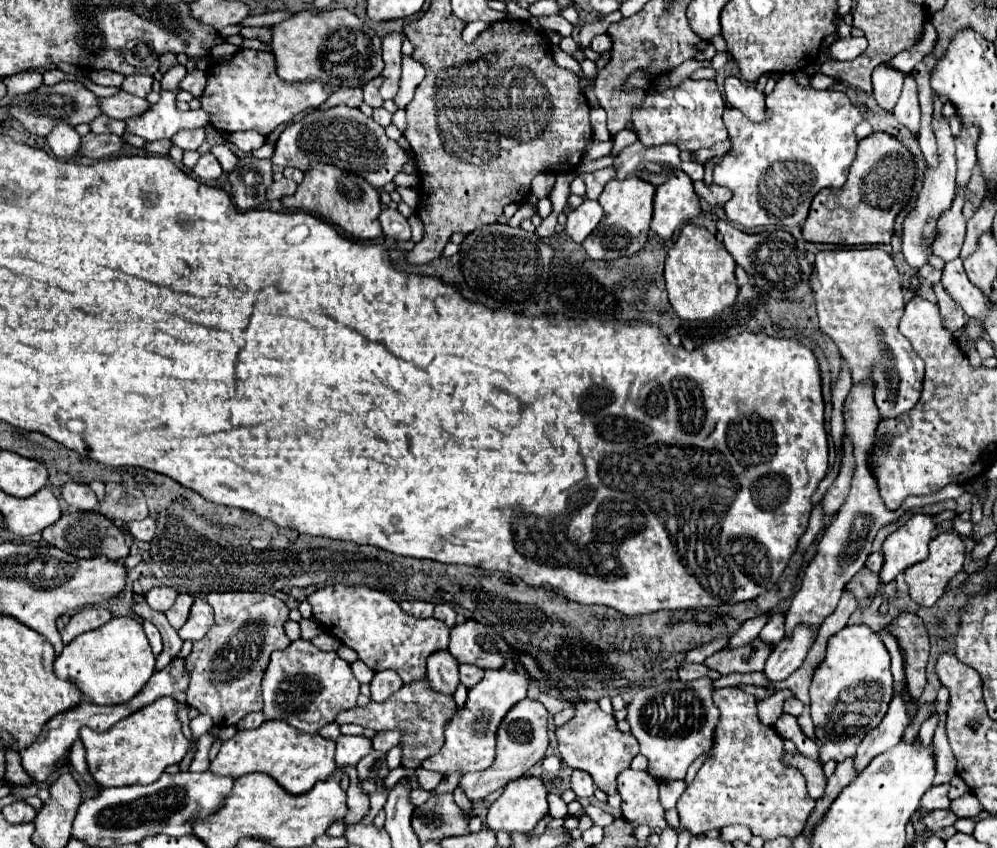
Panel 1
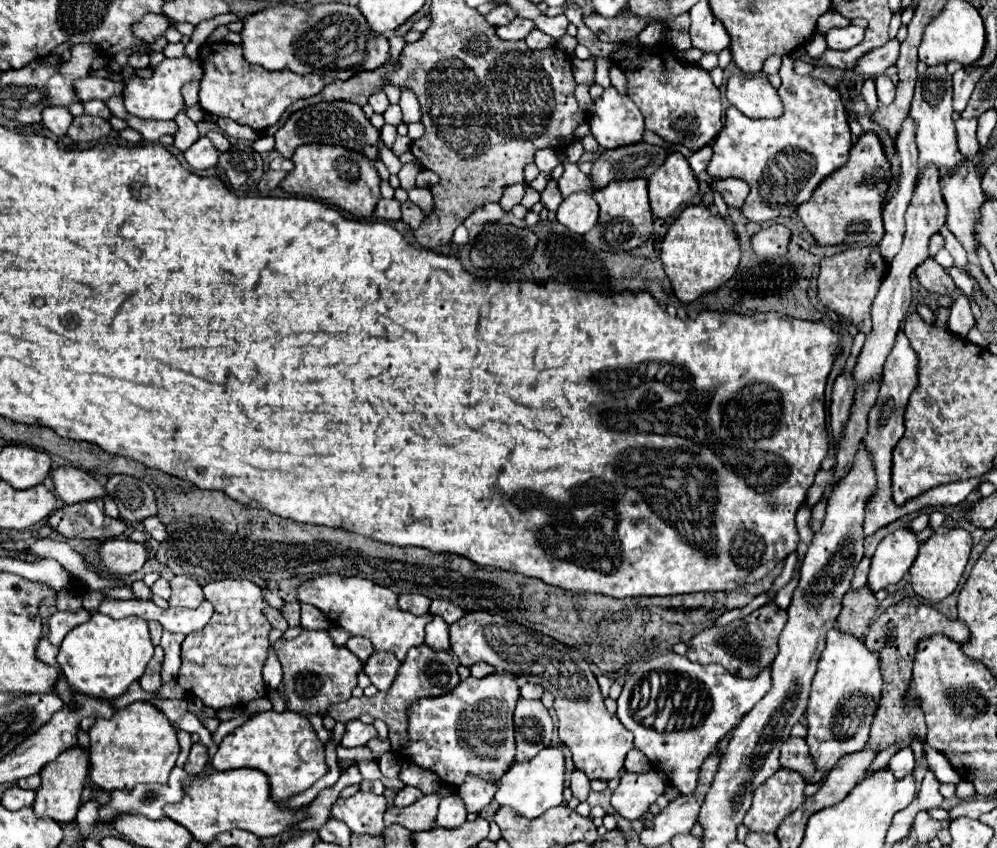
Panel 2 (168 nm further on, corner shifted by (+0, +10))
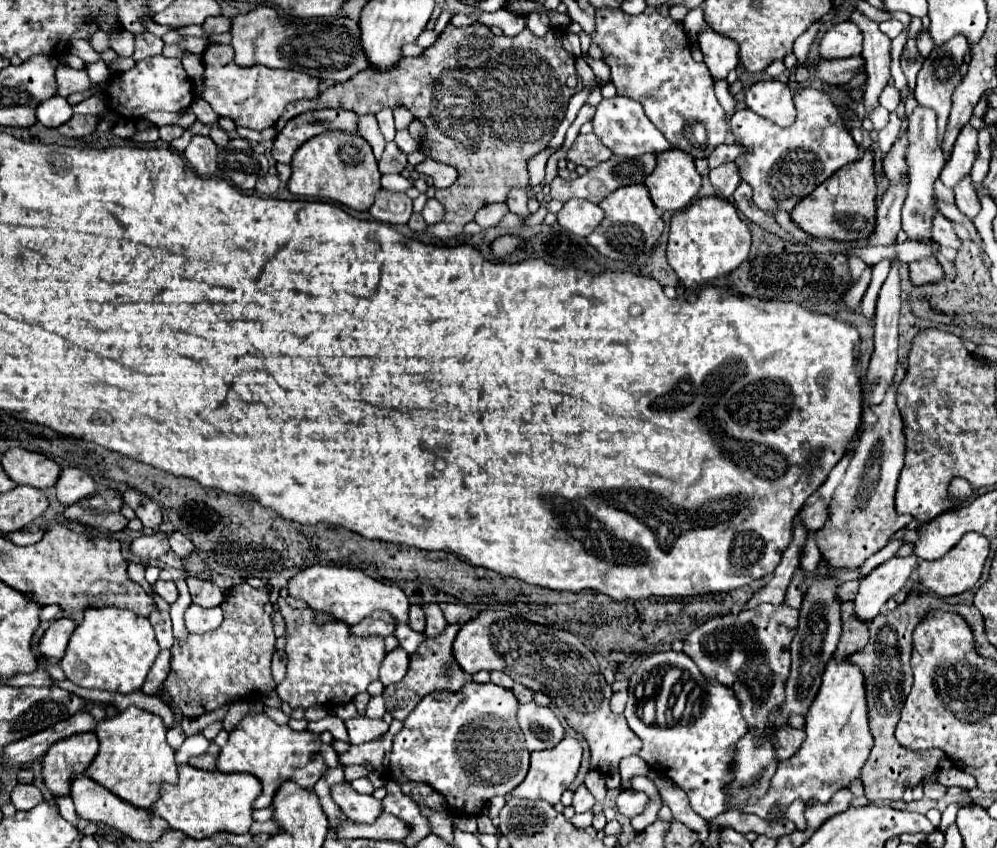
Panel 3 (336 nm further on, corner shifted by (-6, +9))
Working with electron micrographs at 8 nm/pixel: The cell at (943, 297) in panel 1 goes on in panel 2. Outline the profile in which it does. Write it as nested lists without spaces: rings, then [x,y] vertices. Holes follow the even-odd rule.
[[[926,259],[924,263],[920,263],[914,273],[916,273],[918,283],[924,289],[928,289],[932,293],[940,293],[940,295],[956,295],[956,285],[954,285],[952,277],[934,259]]]

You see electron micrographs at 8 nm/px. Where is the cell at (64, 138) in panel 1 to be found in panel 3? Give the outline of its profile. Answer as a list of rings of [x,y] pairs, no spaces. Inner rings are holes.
[[[54,96],[46,102],[42,102],[42,106],[38,106],[36,118],[40,124],[48,126],[48,128],[58,128],[64,122],[68,122],[72,118],[72,106],[66,102],[66,98],[62,96]]]

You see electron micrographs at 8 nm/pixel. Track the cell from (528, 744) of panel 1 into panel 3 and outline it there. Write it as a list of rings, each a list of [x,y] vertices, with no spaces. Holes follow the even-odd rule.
[[[528,702],[518,708],[518,722],[530,752],[552,748],[564,738],[564,726],[558,716],[536,702]]]

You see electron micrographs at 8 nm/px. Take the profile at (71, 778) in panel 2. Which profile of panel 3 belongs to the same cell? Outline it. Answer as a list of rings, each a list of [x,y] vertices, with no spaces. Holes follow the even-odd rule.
[[[94,732],[76,734],[50,746],[42,760],[42,776],[52,796],[68,796],[70,778],[74,778],[74,774],[82,774],[96,754],[98,738]]]

